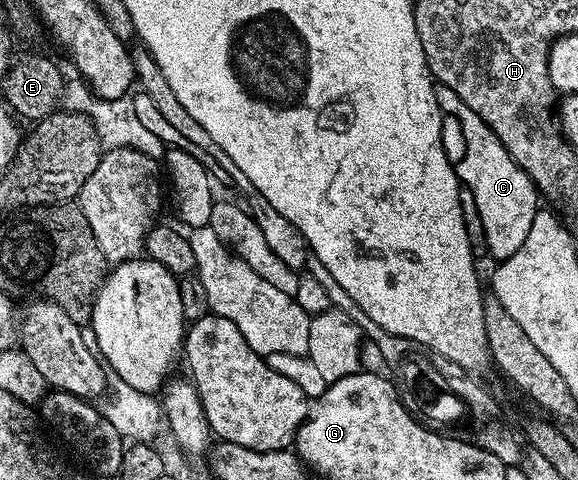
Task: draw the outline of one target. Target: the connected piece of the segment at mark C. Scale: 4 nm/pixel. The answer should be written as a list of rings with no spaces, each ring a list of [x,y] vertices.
[[[436,86],[436,103],[440,109],[440,135],[446,156],[452,169],[460,179],[463,189],[474,196],[474,204],[478,204],[478,216],[484,229],[484,245],[487,253],[493,254],[496,260],[514,256],[522,244],[526,244],[526,236],[530,232],[530,224],[534,224],[534,216],[538,209],[538,191],[530,176],[506,152],[502,140],[498,140],[490,127],[454,92],[454,88]]]

